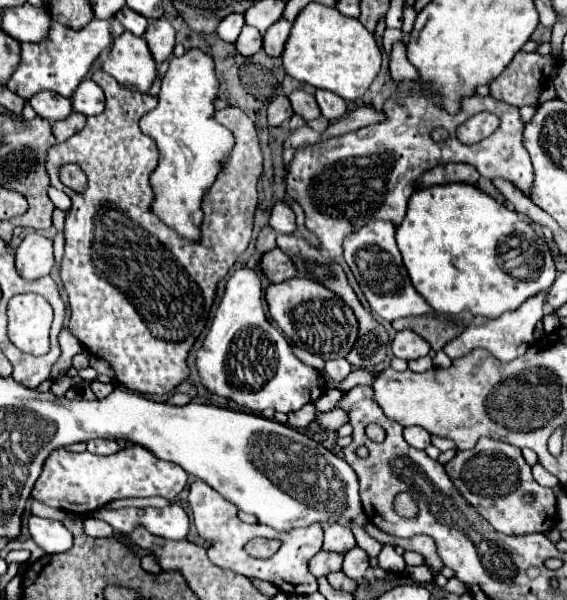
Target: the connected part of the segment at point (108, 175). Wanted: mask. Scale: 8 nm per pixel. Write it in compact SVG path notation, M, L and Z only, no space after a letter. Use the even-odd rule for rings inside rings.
M102 69L92 73L92 81L96 81L106 95L104 113L88 117L88 123L80 133L72 135L64 143L50 147L52 151L46 155L46 173L50 175L52 187L64 191L72 199L72 207L70 211L66 211L64 225L66 251L60 261L60 279L70 301L68 331L86 349L90 349L88 353L106 359L114 369L116 379L130 391L166 395L188 379L190 369L186 365L186 359L196 337L202 333L208 321L216 287L250 243L254 213L258 205L256 183L262 175L262 151L254 123L238 107L228 107L216 113L216 121L220 121L234 133L236 145L226 167L216 177L216 183L206 193L206 199L202 203L202 241L186 241L162 221L154 219L154 215L150 213L154 193L148 179L158 163L158 147L150 137L142 135L138 121L144 113L156 107L156 97L122 87L112 75L104 73ZM62 163L76 163L88 175L88 189L84 193L74 193L66 185L62 185L62 181L58 179L58 167Z

